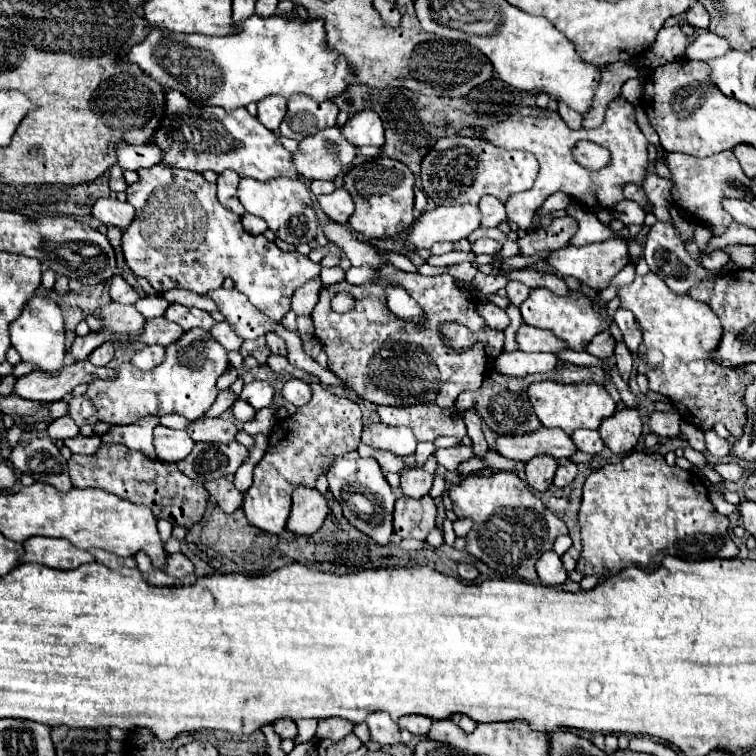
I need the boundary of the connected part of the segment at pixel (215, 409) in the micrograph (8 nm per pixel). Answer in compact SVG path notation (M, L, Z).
M230 390L220 391L217 398L211 408L206 412L204 417L206 418L216 418L219 417L226 410L231 408L233 404L239 399L238 395L235 395Z

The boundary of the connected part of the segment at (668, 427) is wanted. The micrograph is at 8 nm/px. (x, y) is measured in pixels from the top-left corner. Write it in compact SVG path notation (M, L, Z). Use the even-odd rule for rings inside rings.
M652 412L650 430L656 436L680 436L680 416L676 412Z

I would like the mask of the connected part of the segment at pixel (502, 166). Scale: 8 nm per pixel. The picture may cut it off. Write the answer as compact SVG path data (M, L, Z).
M446 136L422 162L422 186L436 206L450 204L478 204L486 194L498 198L502 204L516 194L528 190L538 174L538 160L530 152L502 150L480 138Z

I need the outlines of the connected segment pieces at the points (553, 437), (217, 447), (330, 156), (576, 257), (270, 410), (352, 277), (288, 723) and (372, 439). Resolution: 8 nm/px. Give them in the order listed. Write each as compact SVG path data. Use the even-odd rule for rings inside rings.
M542 426L530 434L500 436L498 438L498 452L504 458L528 462L530 458L542 456L542 454L550 454L558 460L568 458L576 452L576 448L572 446L572 440L570 440L570 436L564 434L564 430Z
M196 442L188 458L180 460L176 466L184 476L204 484L234 474L238 466L246 460L246 456L248 456L246 446L238 442L226 442L226 444Z
M338 126L320 130L300 142L300 152L294 154L298 174L308 180L334 180L344 166L356 156L356 146L350 144Z
M612 238L606 242L596 242L596 244L586 244L586 246L568 246L551 253L547 260L550 266L556 268L556 272L560 272L562 276L574 276L580 282L586 282L592 290L600 292L604 290L610 280L628 264L628 248L626 248L626 240L620 238Z
M274 405L257 411L254 420L243 424L243 430L252 436L259 433L268 435L276 423L277 411L278 409Z
M366 266L350 268L346 272L346 282L348 284L366 284L366 282L370 282L370 278L372 278L372 270L368 270Z
M288 718L276 720L272 726L274 726L274 732L276 732L280 738L290 738L290 740L294 740L294 738L298 736L296 724L294 724L292 720L288 720Z
M370 424L362 428L362 442L380 450L388 450L396 456L410 456L416 450L416 438L412 430L404 426L386 426L386 424Z

